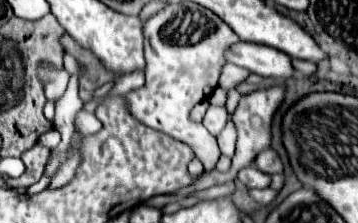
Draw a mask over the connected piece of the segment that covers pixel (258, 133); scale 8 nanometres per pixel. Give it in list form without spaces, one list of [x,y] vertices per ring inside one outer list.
[[[271,86],[271,88],[263,88],[263,90],[255,90],[247,96],[241,96],[237,108],[233,114],[229,114],[229,120],[235,124],[237,128],[237,150],[235,150],[235,156],[233,156],[233,164],[229,168],[229,172],[223,174],[225,182],[229,180],[235,180],[237,172],[249,164],[253,164],[253,158],[269,148],[269,142],[271,142],[271,120],[273,120],[273,114],[277,110],[277,106],[281,104],[283,100],[283,88],[281,86]]]

